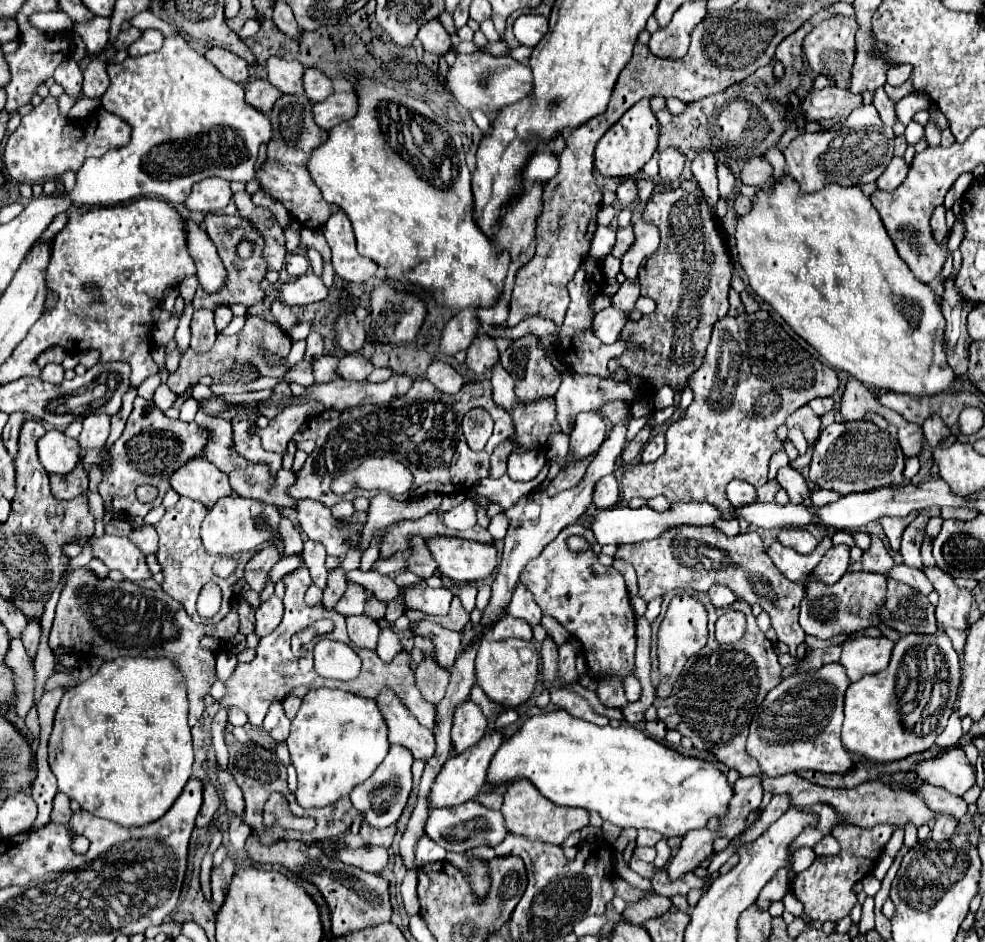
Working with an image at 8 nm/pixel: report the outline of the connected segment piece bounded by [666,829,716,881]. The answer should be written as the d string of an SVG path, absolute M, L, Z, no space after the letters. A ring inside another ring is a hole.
M696 829L688 831L680 843L680 849L676 855L668 861L668 877L672 881L680 879L684 873L694 871L698 865L702 865L710 853L712 853L712 841L716 839L716 833L708 829Z

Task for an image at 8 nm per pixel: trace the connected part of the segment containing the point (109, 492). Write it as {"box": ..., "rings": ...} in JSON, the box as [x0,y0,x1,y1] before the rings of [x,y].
{"box":[100,397,210,517],"rings":[[[142,397],[134,399],[134,409],[126,421],[122,437],[112,445],[112,473],[104,475],[100,483],[100,495],[108,513],[118,517],[144,517],[152,505],[142,505],[134,491],[140,485],[156,485],[160,493],[166,493],[166,483],[176,469],[184,463],[204,457],[204,449],[210,439],[210,431],[198,427],[194,421],[184,423],[180,419],[168,419],[158,407],[146,413],[148,401]]]}

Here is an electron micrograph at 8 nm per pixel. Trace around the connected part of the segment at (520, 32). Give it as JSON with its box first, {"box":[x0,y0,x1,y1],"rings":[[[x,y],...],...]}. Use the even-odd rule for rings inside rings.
{"box":[514,15,548,45],"rings":[[[520,15],[514,23],[514,35],[522,45],[536,45],[548,33],[544,15]]]}

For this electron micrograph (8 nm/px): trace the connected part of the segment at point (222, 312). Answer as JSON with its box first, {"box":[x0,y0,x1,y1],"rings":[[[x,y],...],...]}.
{"box":[214,307,232,331],"rings":[[[218,307],[214,313],[216,313],[216,329],[222,331],[232,321],[232,311],[230,307]]]}

